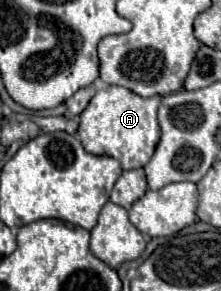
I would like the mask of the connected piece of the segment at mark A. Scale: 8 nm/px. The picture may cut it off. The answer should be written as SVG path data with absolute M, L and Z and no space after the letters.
M108 86L94 94L88 108L80 114L80 142L82 146L96 156L112 156L120 160L122 170L144 168L154 154L154 148L160 140L160 126L156 112L160 106L160 96L142 98L132 94L122 86Z

